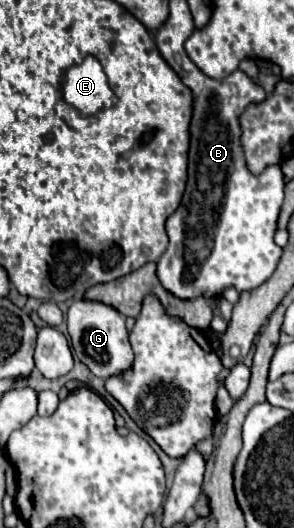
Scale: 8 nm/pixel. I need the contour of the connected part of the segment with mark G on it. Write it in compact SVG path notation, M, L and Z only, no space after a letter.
M79 296L67 312L67 328L75 354L95 376L107 378L131 368L133 352L129 344L129 332L125 328L125 316L115 312L115 308L95 300L83 300Z

